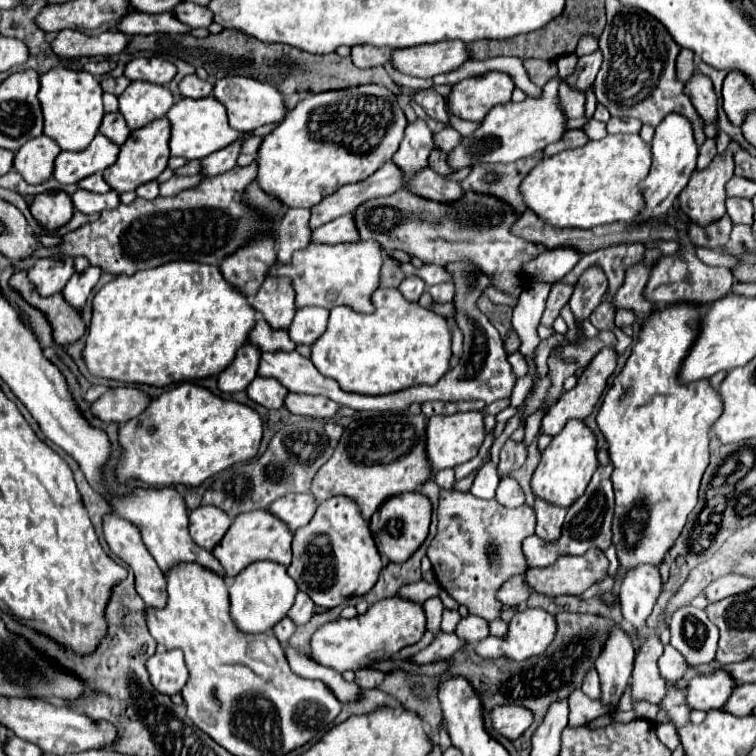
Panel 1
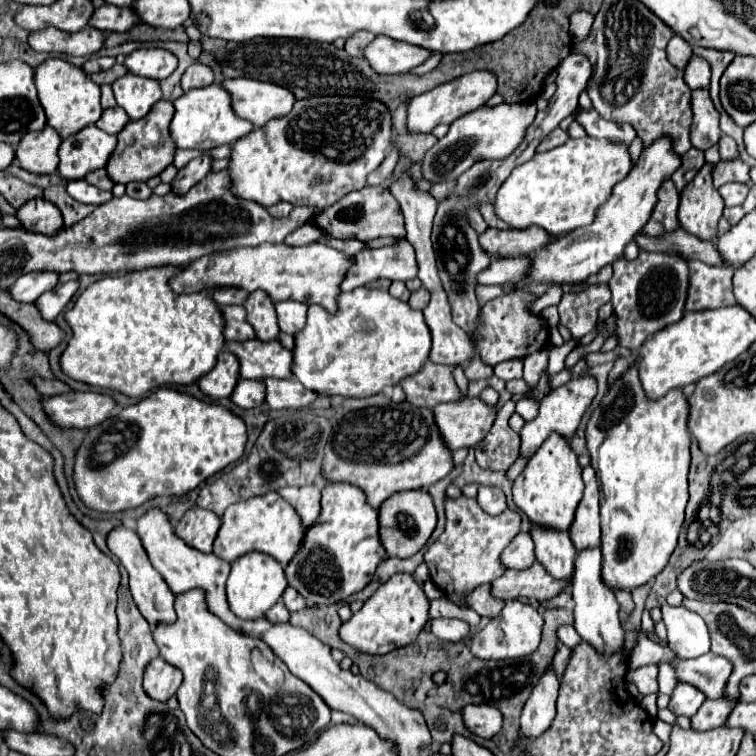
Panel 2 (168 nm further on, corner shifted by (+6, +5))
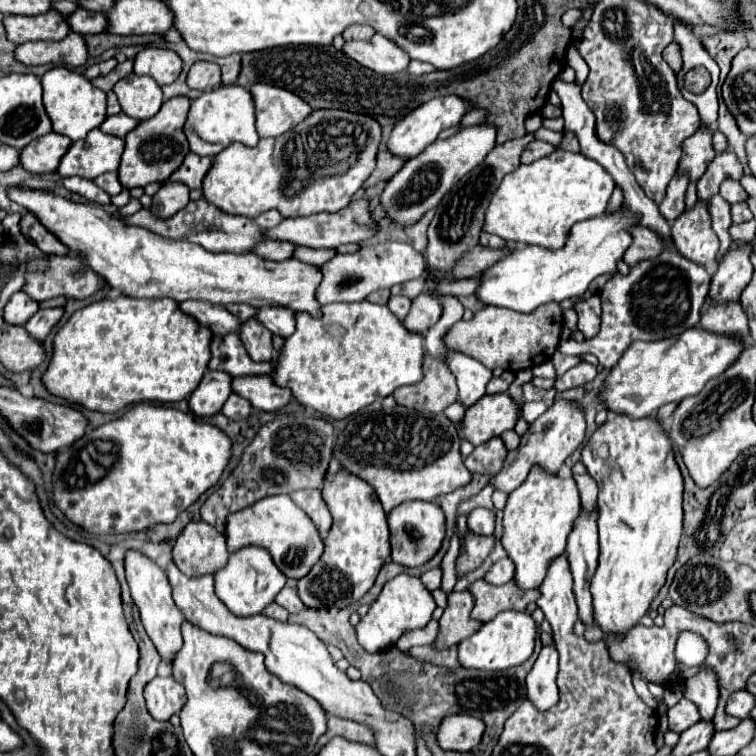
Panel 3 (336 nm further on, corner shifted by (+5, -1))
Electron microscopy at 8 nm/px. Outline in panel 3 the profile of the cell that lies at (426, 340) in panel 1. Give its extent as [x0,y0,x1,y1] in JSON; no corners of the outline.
[271,301,423,419]

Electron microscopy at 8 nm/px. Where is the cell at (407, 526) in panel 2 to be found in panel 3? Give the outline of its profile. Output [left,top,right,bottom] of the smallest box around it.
[387,501,445,567]

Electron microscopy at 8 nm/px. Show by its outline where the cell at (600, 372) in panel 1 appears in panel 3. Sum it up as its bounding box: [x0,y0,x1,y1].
[493,399,585,493]

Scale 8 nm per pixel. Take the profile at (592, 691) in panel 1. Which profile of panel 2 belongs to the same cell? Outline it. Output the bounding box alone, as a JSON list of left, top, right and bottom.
[557,625,582,648]

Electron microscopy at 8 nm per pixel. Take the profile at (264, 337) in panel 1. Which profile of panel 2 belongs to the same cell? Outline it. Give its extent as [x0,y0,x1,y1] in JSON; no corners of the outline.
[218,305,254,341]

